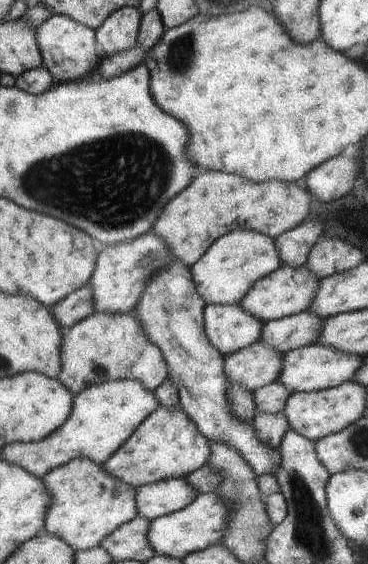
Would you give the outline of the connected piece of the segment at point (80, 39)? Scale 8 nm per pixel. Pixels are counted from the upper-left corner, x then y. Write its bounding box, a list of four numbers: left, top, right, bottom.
[37,16,100,83]

